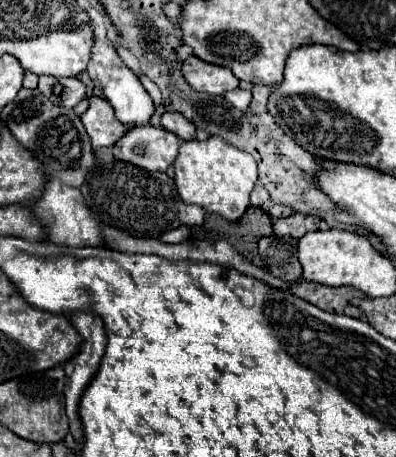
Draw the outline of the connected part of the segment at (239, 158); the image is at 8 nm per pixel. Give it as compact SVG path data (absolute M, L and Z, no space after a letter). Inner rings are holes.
M211 136L207 140L183 142L173 166L183 202L207 208L227 220L239 220L249 208L249 194L257 182L257 164L251 154L237 150L223 138Z

